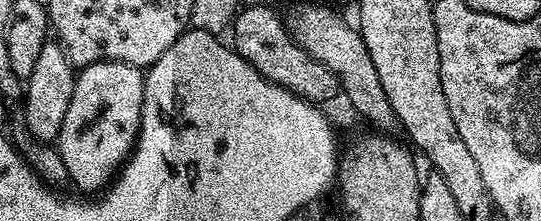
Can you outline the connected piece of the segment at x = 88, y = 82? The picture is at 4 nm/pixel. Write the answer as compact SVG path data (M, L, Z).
M98 61L76 72L73 99L69 99L69 111L61 123L57 151L65 162L70 184L83 189L79 191L84 194L95 195L106 189L135 148L144 76L144 70L124 61Z

